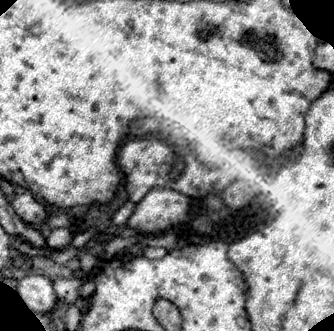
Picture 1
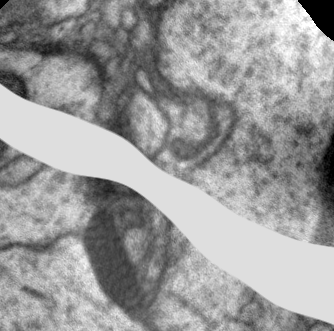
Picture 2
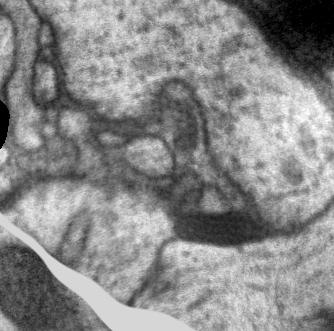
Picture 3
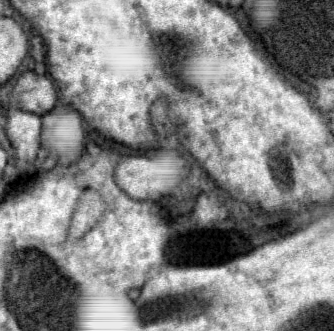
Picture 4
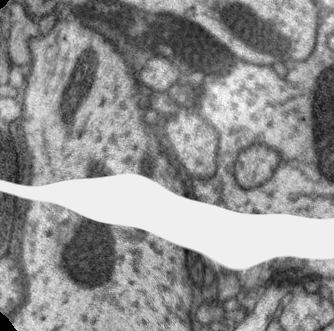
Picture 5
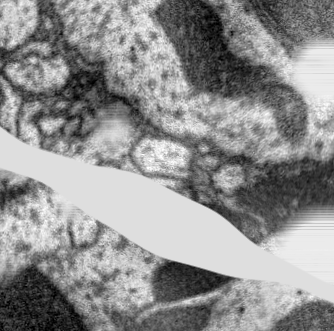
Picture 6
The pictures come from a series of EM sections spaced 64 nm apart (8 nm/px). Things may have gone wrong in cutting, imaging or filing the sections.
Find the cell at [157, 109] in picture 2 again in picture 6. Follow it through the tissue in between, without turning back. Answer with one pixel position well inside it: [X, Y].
[167, 156]

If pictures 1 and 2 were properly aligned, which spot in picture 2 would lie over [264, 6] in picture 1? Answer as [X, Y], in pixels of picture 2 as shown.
[291, 322]

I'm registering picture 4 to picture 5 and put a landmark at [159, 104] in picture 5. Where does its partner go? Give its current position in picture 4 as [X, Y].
[194, 181]

